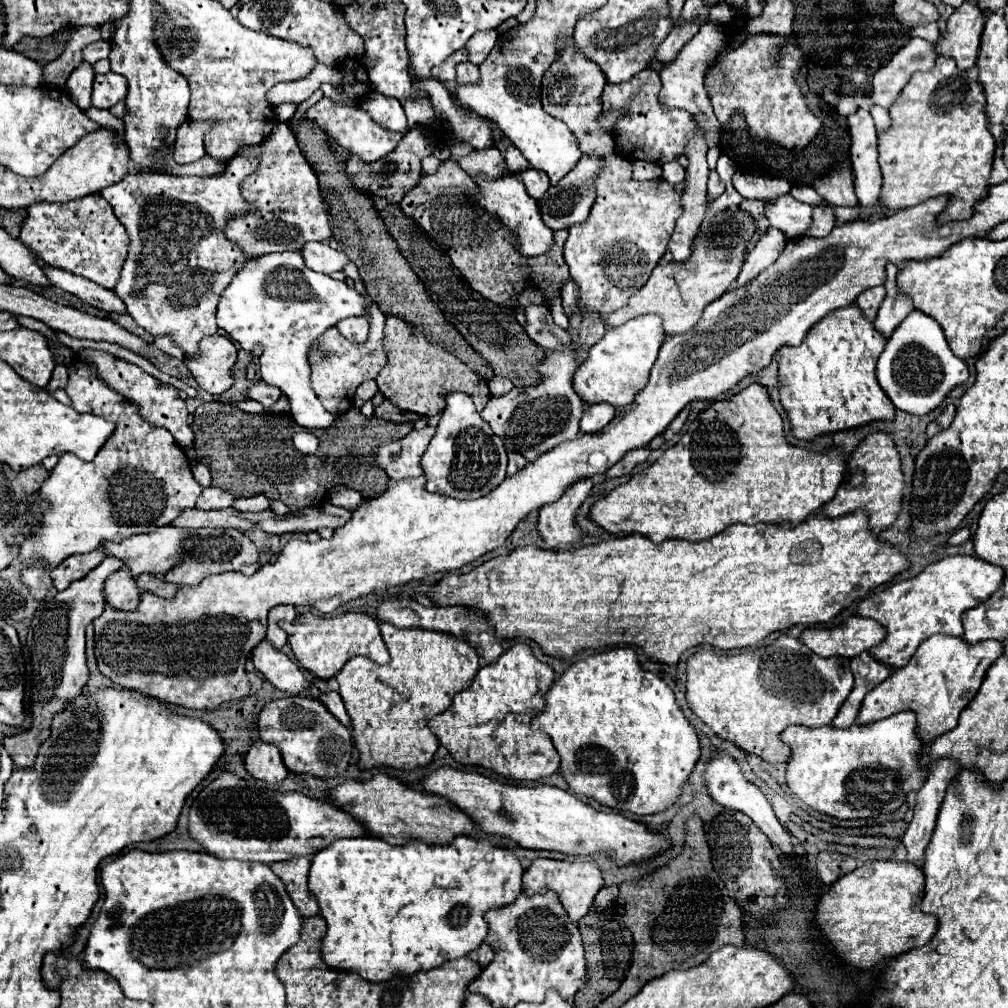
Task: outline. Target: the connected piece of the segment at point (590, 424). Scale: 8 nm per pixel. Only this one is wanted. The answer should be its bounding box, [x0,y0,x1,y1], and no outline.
[580,405,616,433]

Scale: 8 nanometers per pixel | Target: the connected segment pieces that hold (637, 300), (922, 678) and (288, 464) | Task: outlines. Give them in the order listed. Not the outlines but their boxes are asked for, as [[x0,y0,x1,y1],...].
[[604,207,756,337],[856,635,1004,743],[192,401,412,511]]

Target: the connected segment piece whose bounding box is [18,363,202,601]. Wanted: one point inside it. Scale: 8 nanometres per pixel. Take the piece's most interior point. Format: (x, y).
(140, 480)

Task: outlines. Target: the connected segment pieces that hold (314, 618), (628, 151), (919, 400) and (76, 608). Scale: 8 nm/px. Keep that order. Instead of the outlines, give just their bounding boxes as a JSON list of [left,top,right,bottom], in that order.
[[280,613,390,679],[602,69,692,165],[876,309,968,415],[4,555,124,767]]

